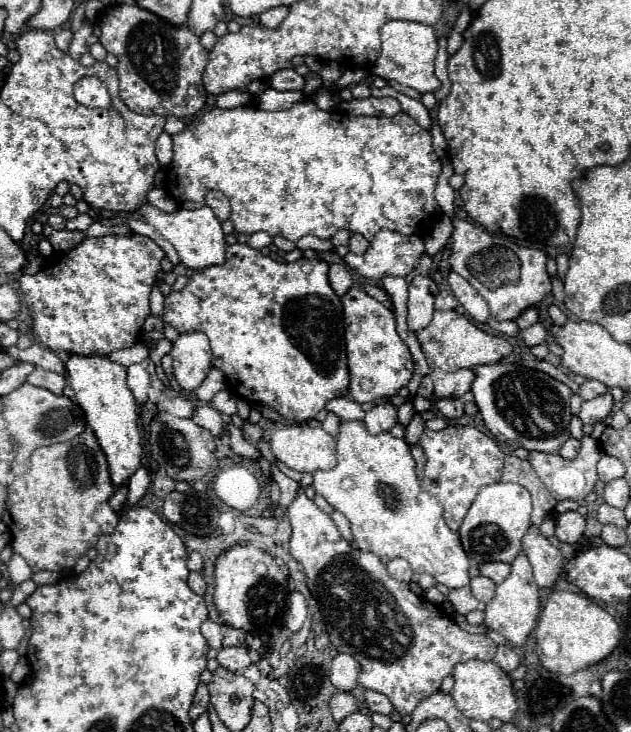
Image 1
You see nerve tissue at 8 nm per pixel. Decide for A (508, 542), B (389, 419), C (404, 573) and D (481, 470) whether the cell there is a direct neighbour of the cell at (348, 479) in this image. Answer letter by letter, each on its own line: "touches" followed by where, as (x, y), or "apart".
A: touches (463, 548)
B: touches (370, 432)
C: touches (404, 560)
D: touches (440, 504)

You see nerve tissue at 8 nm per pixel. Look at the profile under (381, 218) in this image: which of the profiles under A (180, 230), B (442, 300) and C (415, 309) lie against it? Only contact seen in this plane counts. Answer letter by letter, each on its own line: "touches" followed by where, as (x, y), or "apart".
A: touches (191, 209)
B: apart
C: apart

